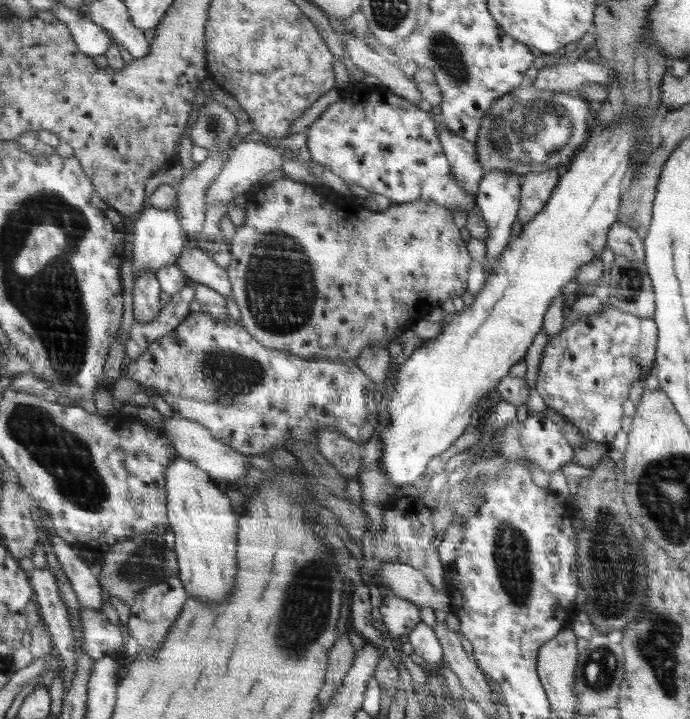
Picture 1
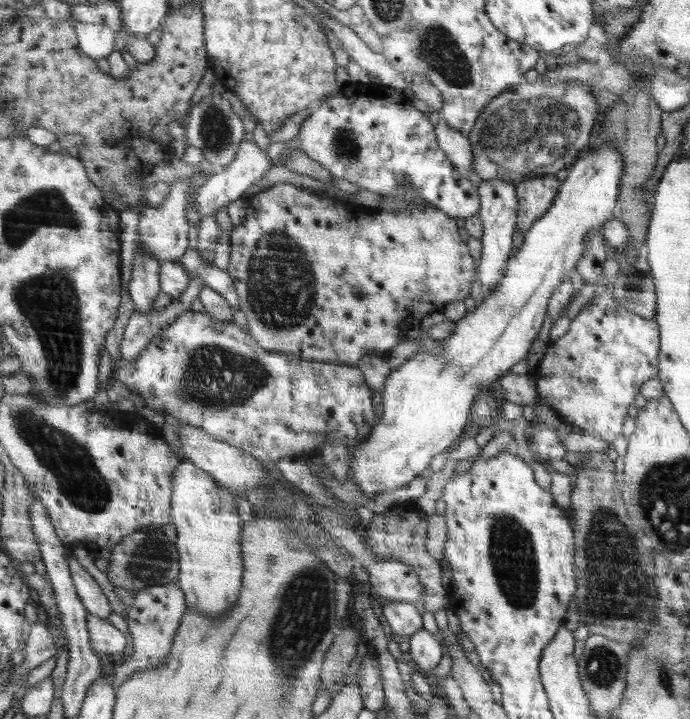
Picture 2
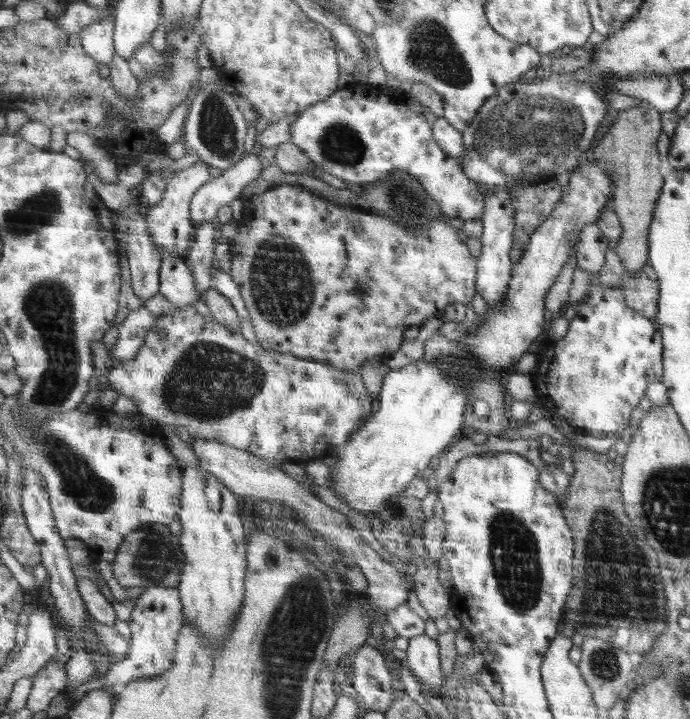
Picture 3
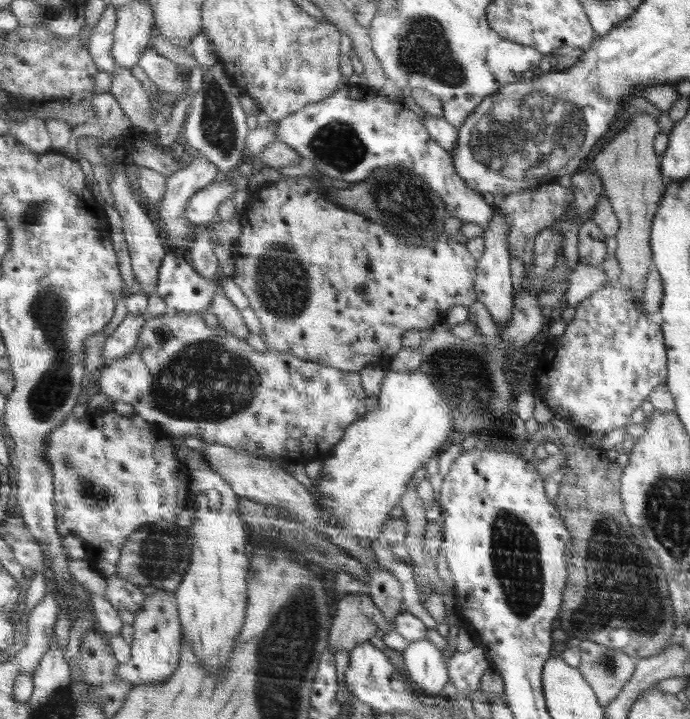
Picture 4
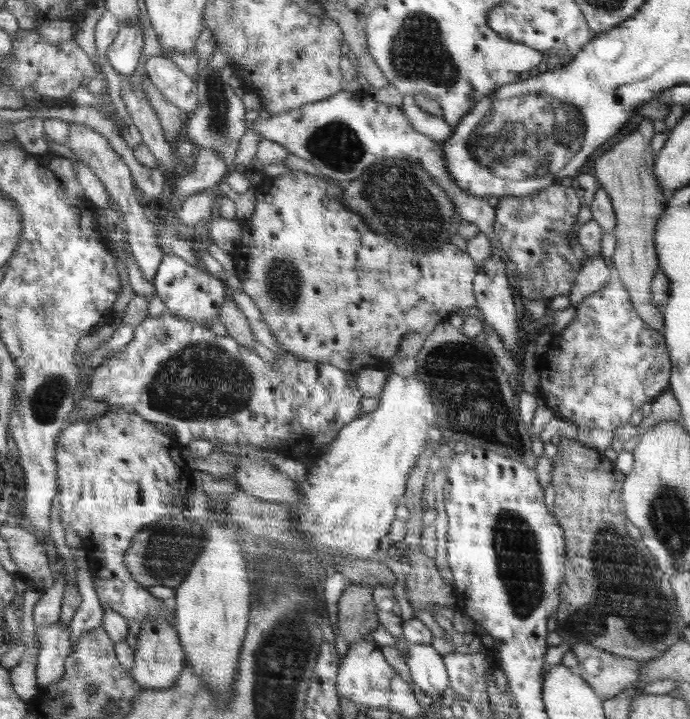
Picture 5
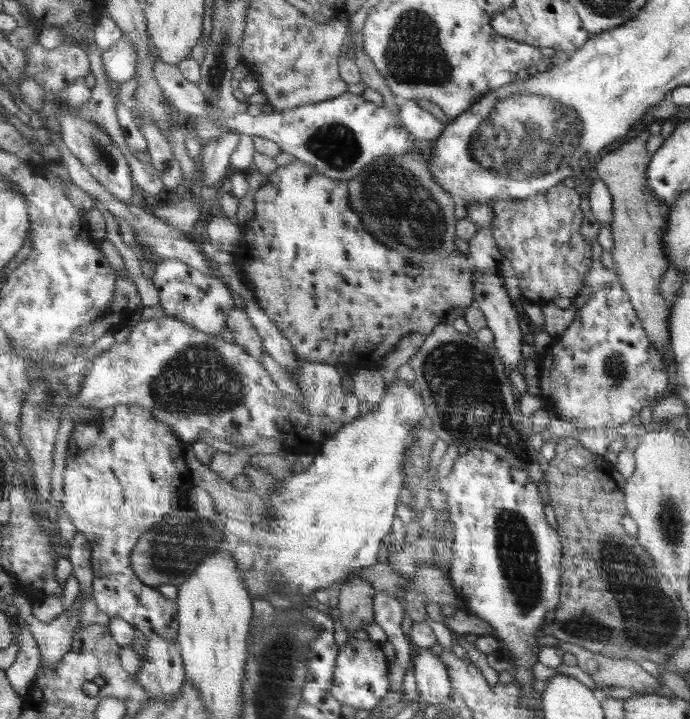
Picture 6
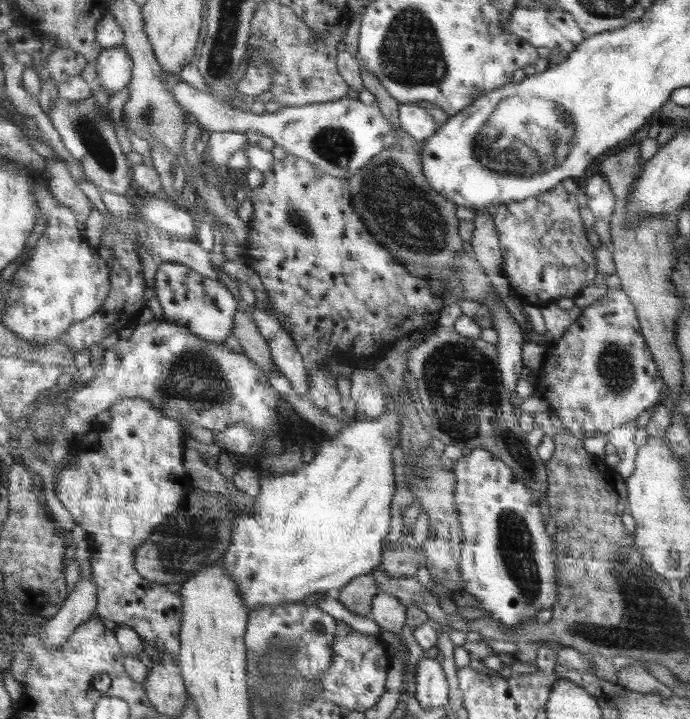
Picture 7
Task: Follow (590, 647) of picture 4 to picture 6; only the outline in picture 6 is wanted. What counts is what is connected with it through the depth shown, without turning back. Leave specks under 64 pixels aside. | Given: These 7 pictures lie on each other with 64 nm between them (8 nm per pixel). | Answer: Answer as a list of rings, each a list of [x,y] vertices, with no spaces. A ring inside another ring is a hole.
[[[557,642],[557,646],[561,652],[569,652],[577,658],[581,670],[599,686],[623,686],[623,688],[631,688],[631,690],[645,690],[645,688],[655,688],[657,694],[667,694],[665,688],[661,688],[657,684],[655,678],[651,678],[645,670],[639,668],[637,662],[631,660],[615,660],[613,656],[603,656],[603,654],[595,654],[589,650],[581,650],[579,646],[573,644],[561,644]]]

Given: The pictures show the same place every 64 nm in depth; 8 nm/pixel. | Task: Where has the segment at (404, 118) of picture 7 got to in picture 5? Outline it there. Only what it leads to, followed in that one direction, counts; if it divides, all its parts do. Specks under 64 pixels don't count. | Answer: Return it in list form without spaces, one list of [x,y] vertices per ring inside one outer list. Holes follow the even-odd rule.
[[[403,96],[403,112],[407,116],[407,120],[411,122],[411,126],[421,132],[423,136],[429,136],[431,140],[435,140],[437,144],[447,142],[453,134],[453,128],[441,118],[441,116],[433,116],[427,110],[421,110],[413,96]]]

